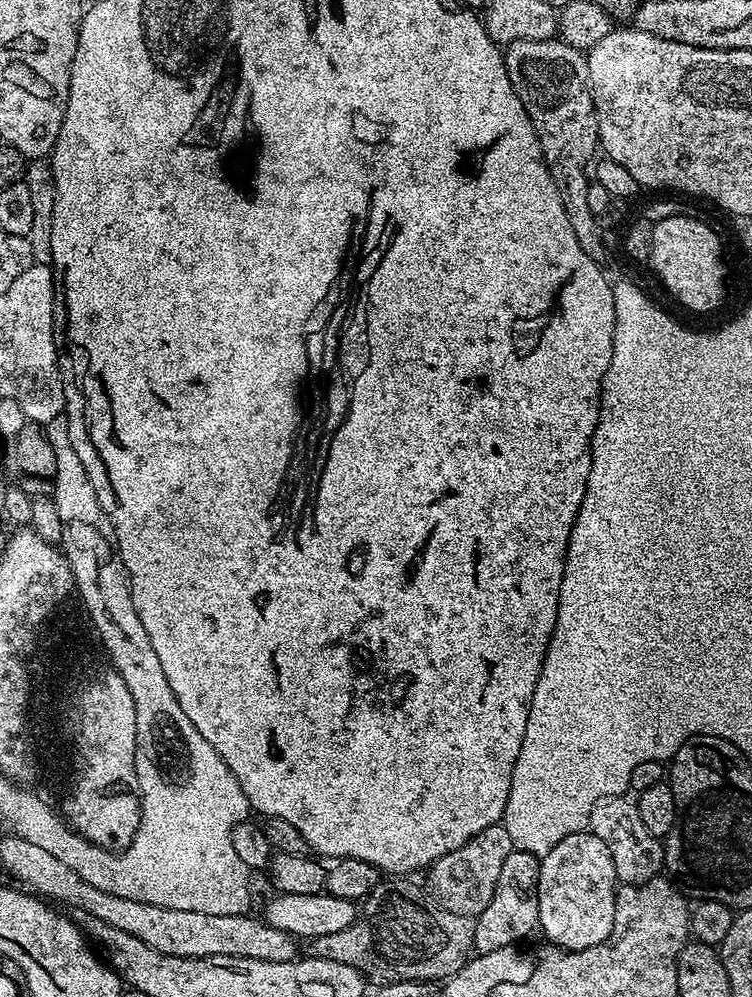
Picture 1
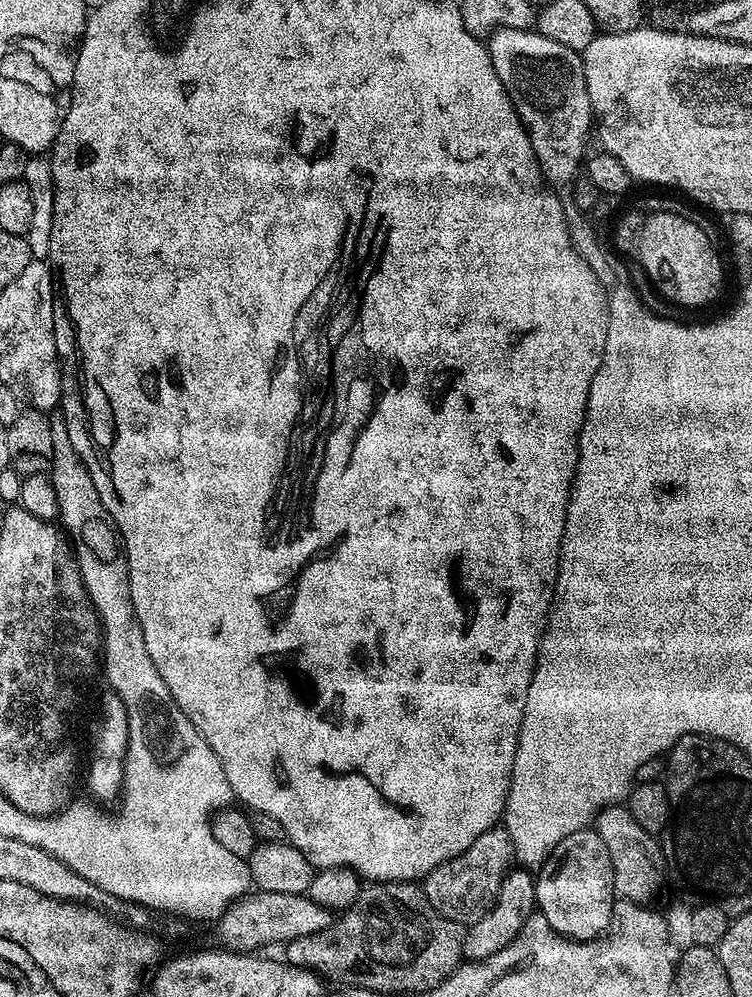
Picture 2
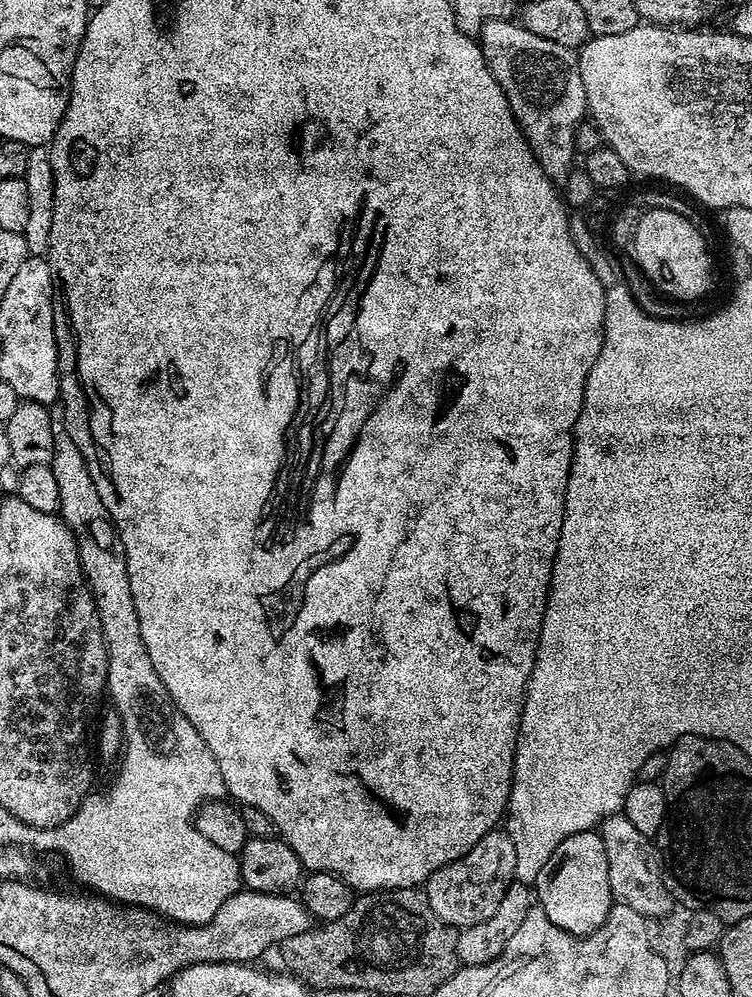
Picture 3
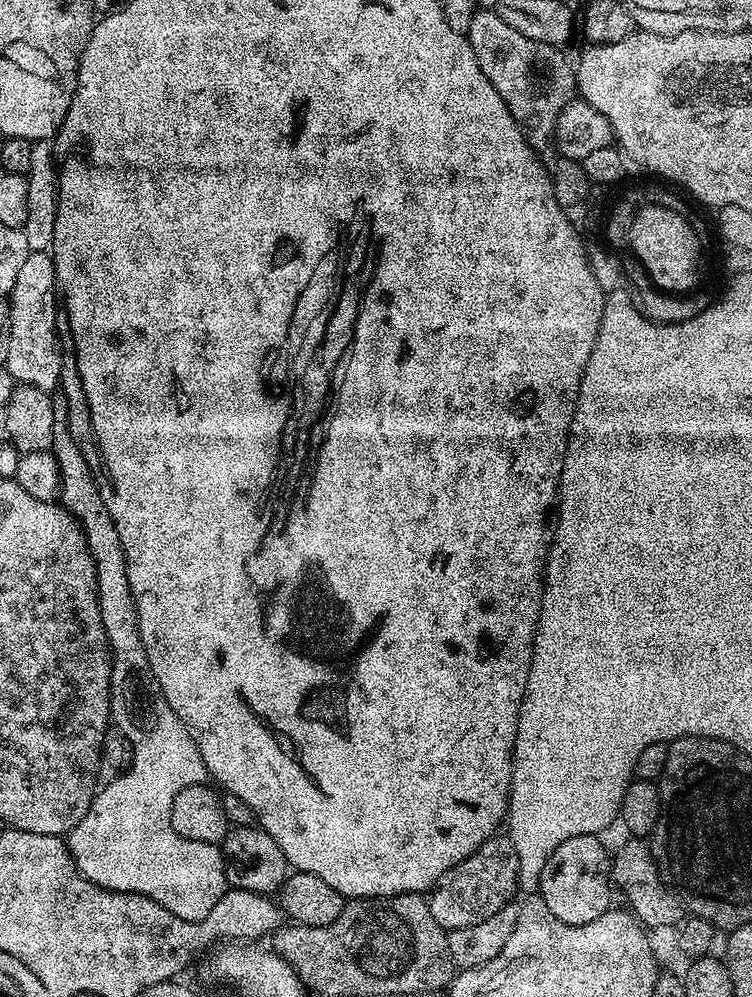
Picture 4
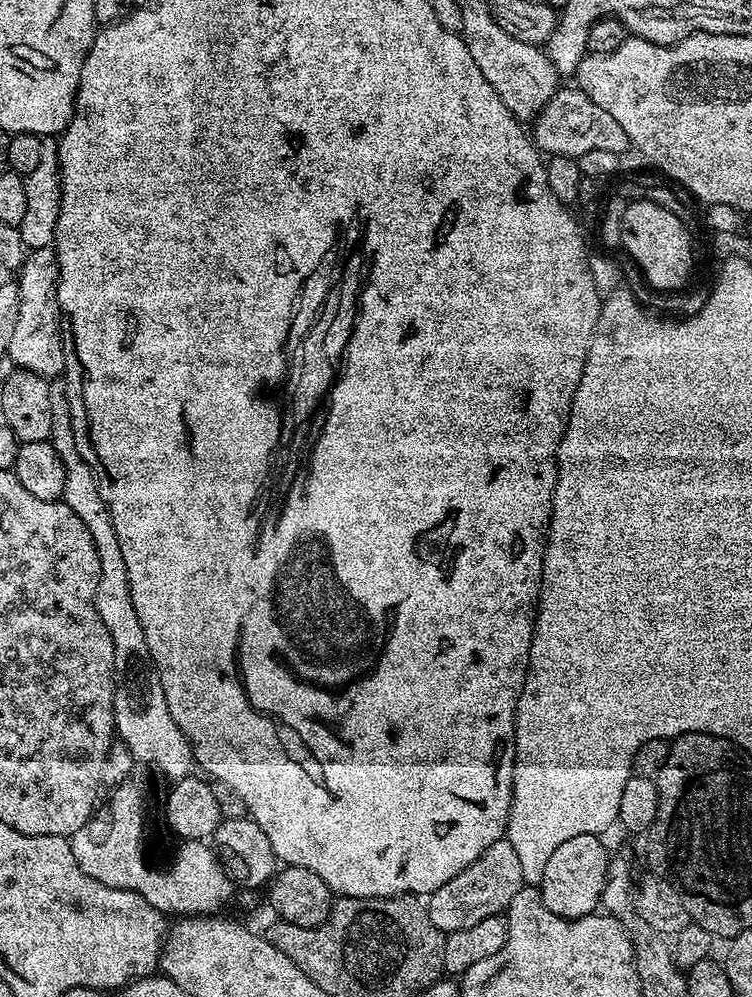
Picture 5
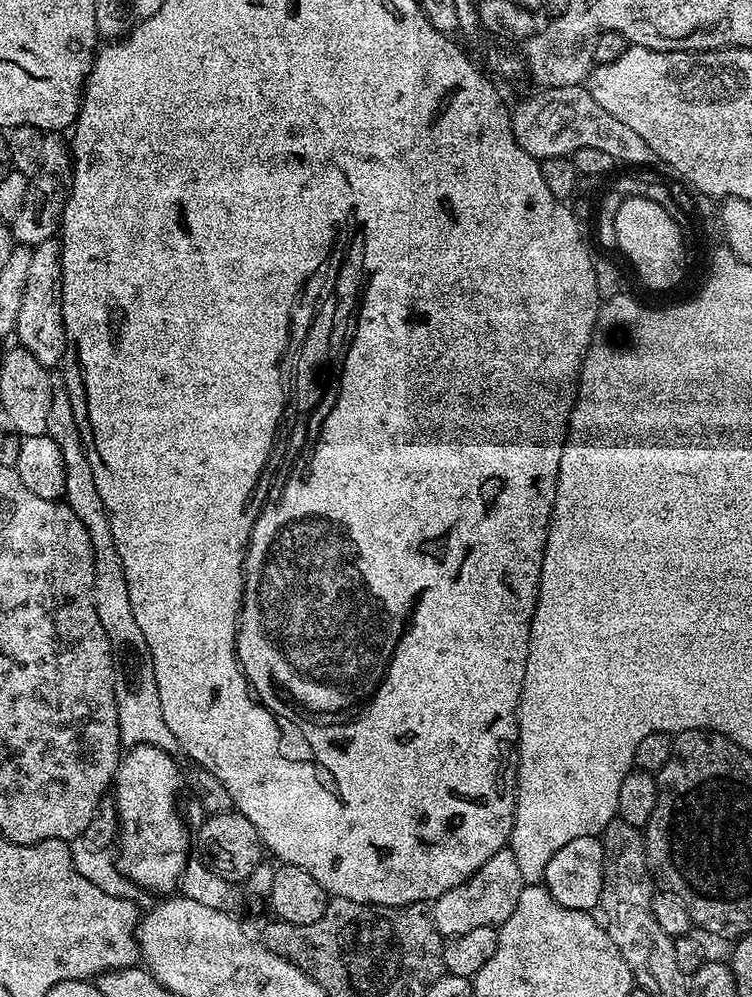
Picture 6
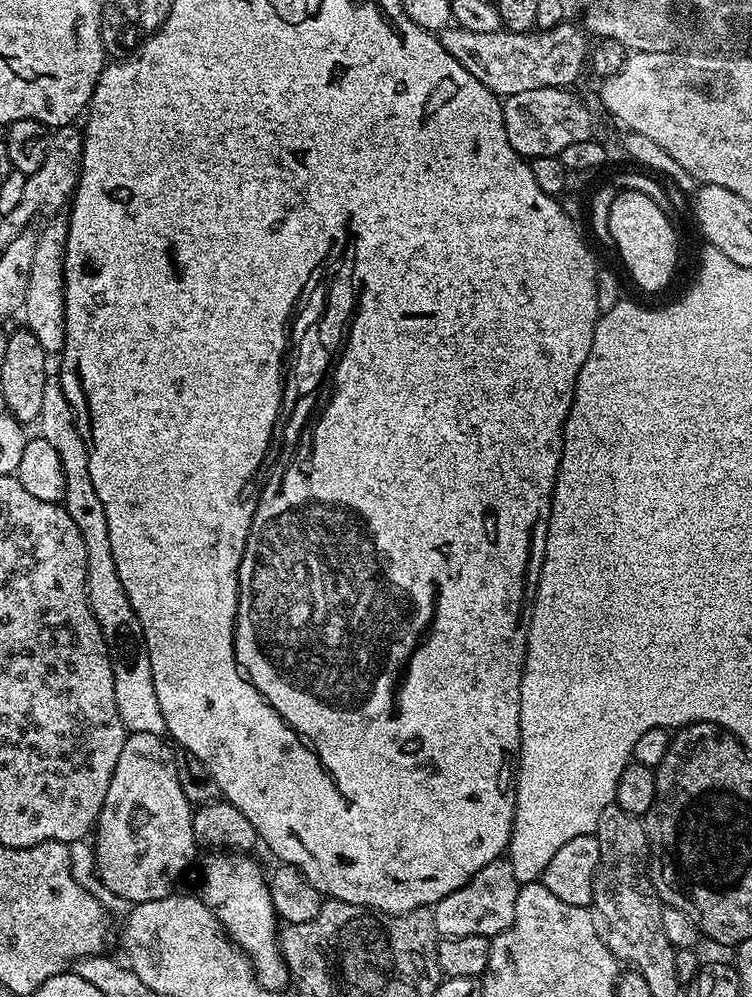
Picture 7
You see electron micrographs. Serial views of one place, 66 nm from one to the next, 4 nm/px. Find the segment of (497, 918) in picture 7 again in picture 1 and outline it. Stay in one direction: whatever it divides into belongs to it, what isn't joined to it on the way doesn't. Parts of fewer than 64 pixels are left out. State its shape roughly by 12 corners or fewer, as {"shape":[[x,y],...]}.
{"shape":[[503,823],[438,858],[431,899],[473,918],[490,906],[513,850]]}

